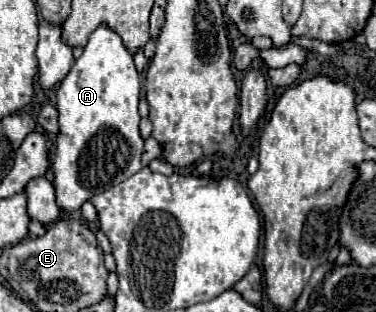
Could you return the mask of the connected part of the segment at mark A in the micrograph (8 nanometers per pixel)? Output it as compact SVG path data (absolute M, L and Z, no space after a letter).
M107 27L91 33L83 55L57 89L59 135L55 141L53 187L63 213L75 213L97 193L143 169L143 137L139 133L139 75L121 37Z

